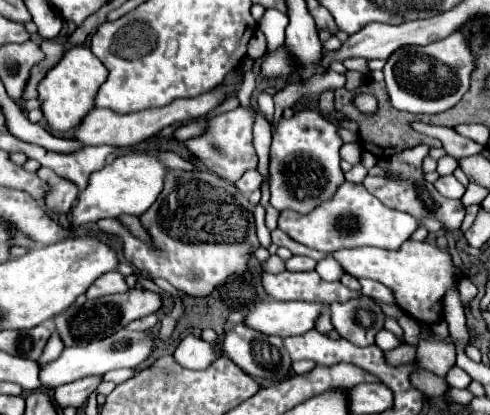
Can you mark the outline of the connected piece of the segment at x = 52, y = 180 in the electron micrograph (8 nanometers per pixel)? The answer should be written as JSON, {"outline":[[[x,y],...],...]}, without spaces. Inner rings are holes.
{"outline":[[[40,167],[36,175],[50,187],[50,193],[46,193],[42,199],[42,207],[46,207],[46,211],[54,215],[68,213],[72,209],[72,203],[76,201],[78,187],[74,183],[68,183],[66,179],[60,179],[58,175],[52,175],[52,171],[48,171],[46,167]]]}

